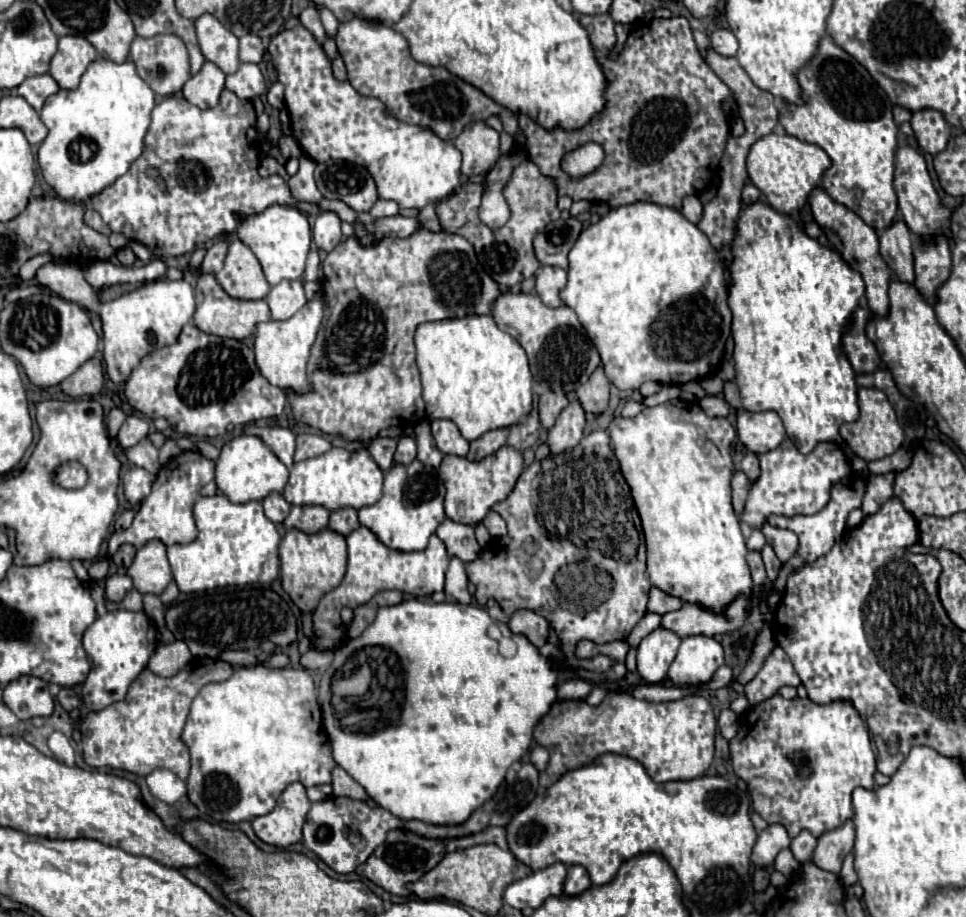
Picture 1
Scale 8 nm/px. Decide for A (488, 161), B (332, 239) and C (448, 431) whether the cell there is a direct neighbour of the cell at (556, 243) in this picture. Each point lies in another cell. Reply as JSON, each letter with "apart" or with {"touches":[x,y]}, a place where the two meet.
{"A":"apart","B":"apart","C":"apart"}

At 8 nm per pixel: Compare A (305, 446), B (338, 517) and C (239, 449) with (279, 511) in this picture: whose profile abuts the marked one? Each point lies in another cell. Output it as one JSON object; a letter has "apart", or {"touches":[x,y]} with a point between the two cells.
{"A":"apart","B":"apart","C":{"touches":[270,493]}}

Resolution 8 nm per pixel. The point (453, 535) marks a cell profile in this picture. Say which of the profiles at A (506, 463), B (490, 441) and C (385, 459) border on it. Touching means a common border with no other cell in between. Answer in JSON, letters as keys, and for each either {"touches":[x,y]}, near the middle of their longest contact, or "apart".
{"A":{"touches":[459,521]},"B":"apart","C":"apart"}

